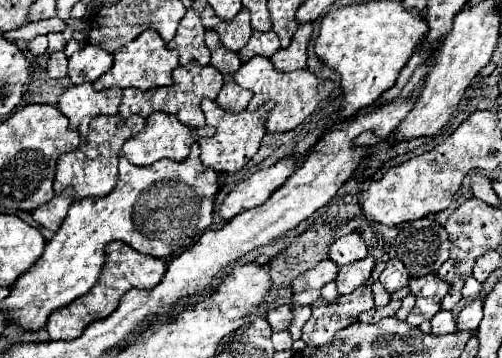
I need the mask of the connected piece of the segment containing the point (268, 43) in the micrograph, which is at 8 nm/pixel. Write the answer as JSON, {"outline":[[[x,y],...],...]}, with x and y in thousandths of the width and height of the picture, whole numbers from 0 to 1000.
{"outline":[[[538,84],[538,89],[506,89],[498,117],[474,145],[482,179],[498,173],[506,156],[530,156],[538,162],[550,140],[558,134],[558,117],[554,117],[554,101]]]}

